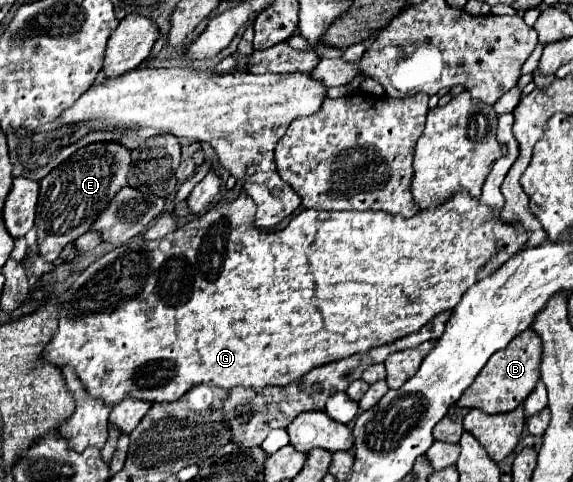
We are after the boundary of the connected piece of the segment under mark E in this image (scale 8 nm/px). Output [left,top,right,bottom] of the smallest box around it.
[36,142,130,262]

